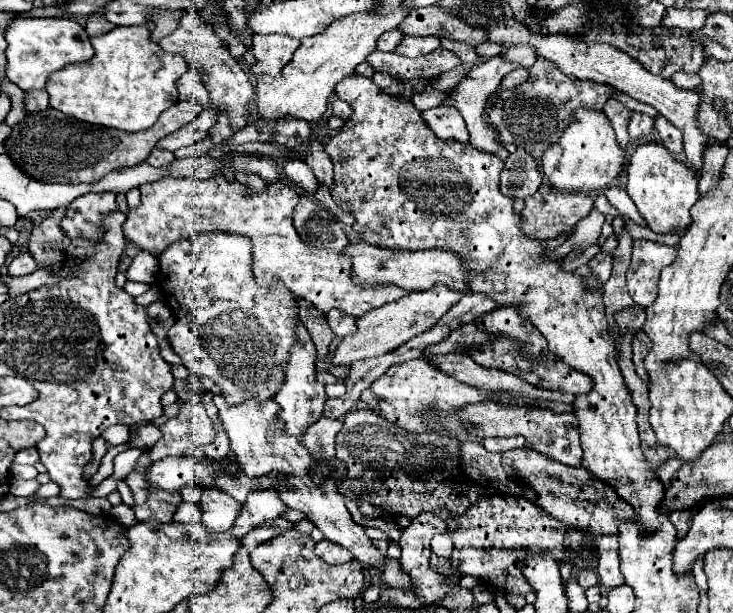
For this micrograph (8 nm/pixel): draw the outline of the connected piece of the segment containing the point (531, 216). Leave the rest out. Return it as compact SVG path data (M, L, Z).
M535 192L525 198L523 230L527 236L539 236L543 240L555 238L563 232L571 234L575 224L585 218L593 208L593 198L579 192L557 192L547 194Z

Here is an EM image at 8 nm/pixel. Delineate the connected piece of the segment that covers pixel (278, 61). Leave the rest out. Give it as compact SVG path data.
M253 34L253 56L257 64L251 66L253 74L271 74L279 76L281 68L291 60L293 52L299 48L299 40L279 34Z

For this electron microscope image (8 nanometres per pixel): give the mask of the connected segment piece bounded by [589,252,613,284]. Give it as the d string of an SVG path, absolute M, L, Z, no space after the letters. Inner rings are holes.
M599 252L591 262L589 266L595 270L595 274L599 276L599 280L605 284L609 280L609 274L611 274L611 254L605 254L605 252Z

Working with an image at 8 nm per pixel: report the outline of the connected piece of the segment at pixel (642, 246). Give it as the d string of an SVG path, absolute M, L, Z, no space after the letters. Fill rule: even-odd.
M635 240L627 270L627 288L635 304L647 308L659 294L659 276L677 256L677 248L651 240Z

